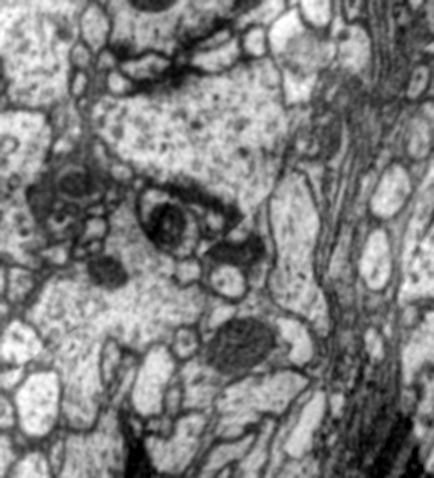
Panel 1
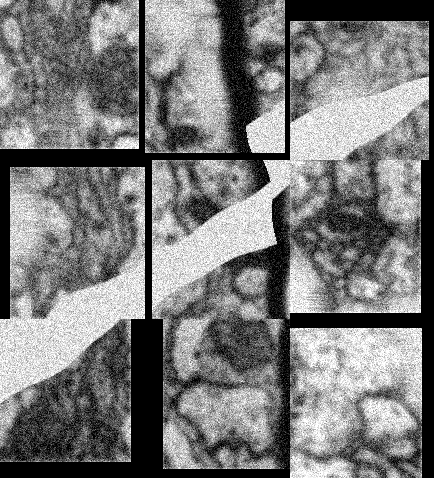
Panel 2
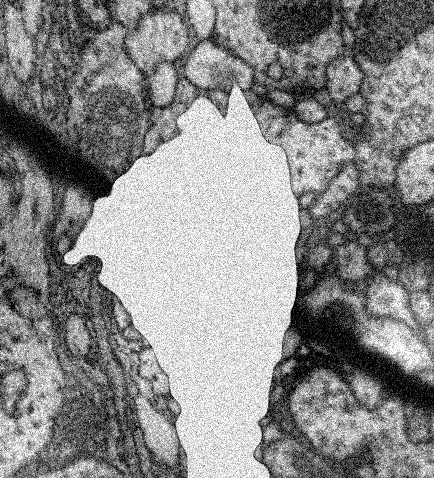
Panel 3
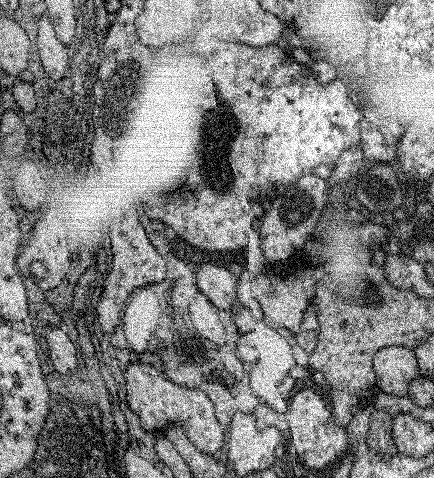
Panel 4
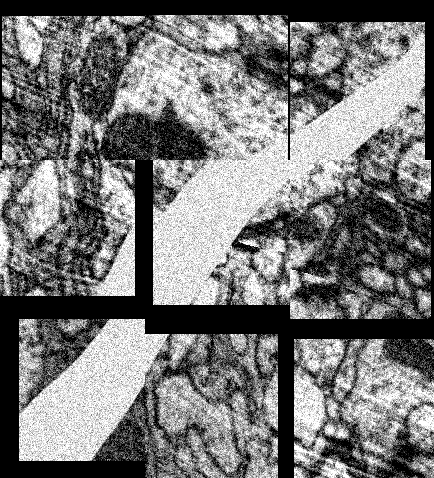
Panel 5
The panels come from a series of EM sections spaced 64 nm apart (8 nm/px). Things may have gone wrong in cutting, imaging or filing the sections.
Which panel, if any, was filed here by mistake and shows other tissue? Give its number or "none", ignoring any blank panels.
none

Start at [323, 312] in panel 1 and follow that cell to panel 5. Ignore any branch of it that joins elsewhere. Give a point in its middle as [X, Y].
[123, 211]

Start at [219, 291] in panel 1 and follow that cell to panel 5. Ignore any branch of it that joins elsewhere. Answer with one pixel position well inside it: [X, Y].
[268, 260]

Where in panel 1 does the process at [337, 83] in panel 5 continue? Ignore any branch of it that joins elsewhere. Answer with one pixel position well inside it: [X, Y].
[80, 59]

